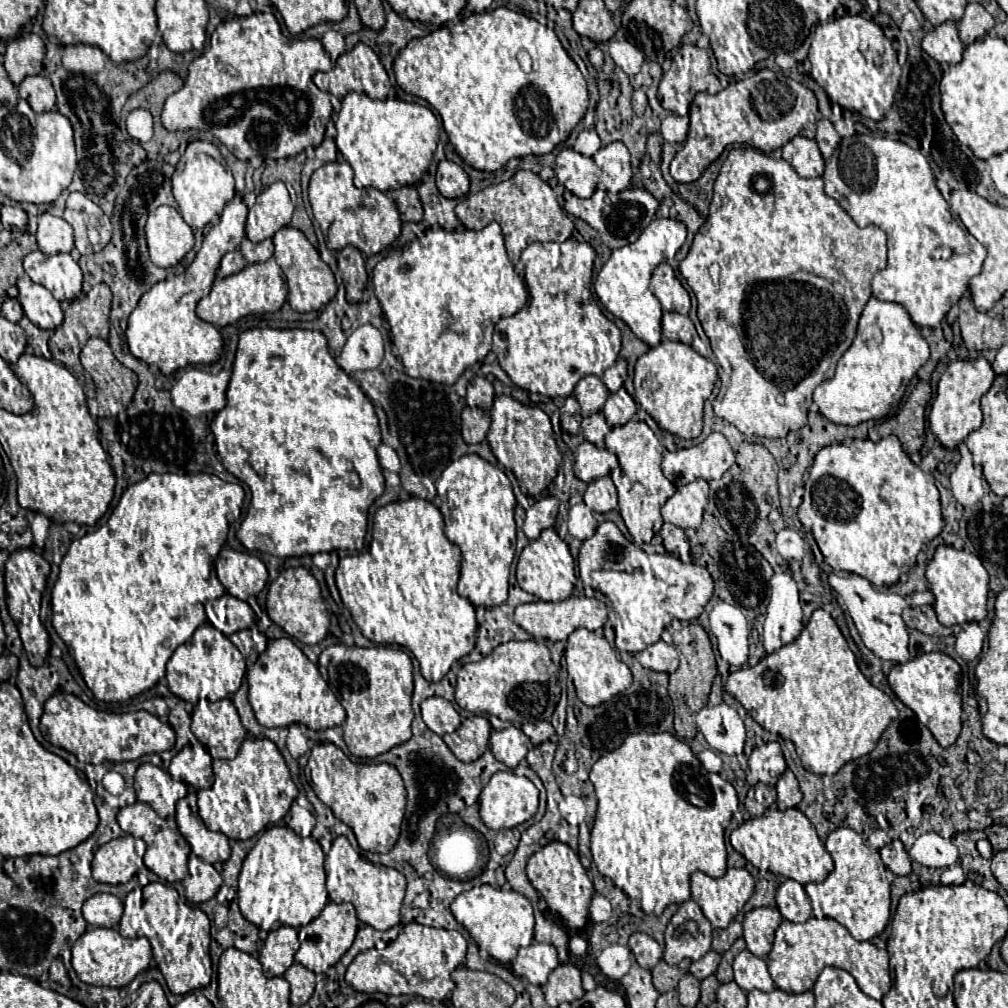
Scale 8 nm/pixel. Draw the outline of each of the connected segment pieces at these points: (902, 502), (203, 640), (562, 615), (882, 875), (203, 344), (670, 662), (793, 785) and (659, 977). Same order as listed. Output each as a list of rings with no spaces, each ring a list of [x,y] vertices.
[[[895,435],[883,437],[877,443],[871,439],[845,439],[823,447],[805,481],[805,495],[797,509],[797,517],[803,527],[813,533],[825,561],[835,571],[857,573],[877,587],[895,585],[903,573],[909,573],[923,545],[933,541],[943,529],[935,479],[907,457]]]
[[[203,623],[197,627],[193,637],[179,645],[167,661],[167,685],[173,695],[187,703],[197,703],[199,699],[219,701],[233,695],[245,677],[245,659],[239,649],[215,627]]]
[[[585,595],[569,597],[569,599],[557,601],[557,603],[551,603],[551,601],[533,601],[533,603],[519,605],[515,609],[515,621],[533,639],[537,639],[537,641],[547,639],[547,641],[555,643],[555,641],[565,641],[579,627],[585,627],[589,631],[595,631],[595,629],[603,627],[605,621],[607,621],[607,605],[603,601],[589,599]]]
[[[849,827],[835,829],[825,841],[835,869],[823,883],[805,885],[813,915],[839,921],[857,941],[869,941],[877,937],[891,919],[891,883],[886,878],[887,869],[879,853],[879,849],[890,842],[887,833],[881,829],[875,830],[867,840],[861,839],[861,835]]]
[[[235,197],[223,209],[219,223],[211,227],[211,231],[205,235],[205,241],[195,261],[187,267],[187,271],[155,283],[139,299],[139,305],[133,309],[129,317],[129,327],[125,331],[129,351],[137,359],[159,365],[159,369],[165,375],[171,375],[187,365],[199,365],[199,363],[209,365],[219,359],[223,349],[221,333],[211,323],[199,319],[195,307],[199,299],[203,299],[211,291],[221,257],[233,249],[239,249],[239,243],[245,237],[245,219],[247,219],[247,207],[241,197]]]
[[[657,641],[639,653],[639,663],[651,671],[673,673],[679,667],[679,651],[675,645],[667,645],[665,641]]]
[[[789,769],[779,777],[775,789],[777,789],[777,795],[779,795],[779,797],[777,797],[777,807],[779,807],[781,811],[791,809],[791,807],[795,807],[795,805],[801,801],[799,783],[797,783],[795,775],[793,775]]]
[[[663,959],[655,965],[655,969],[651,969],[651,975],[653,975],[653,985],[659,993],[667,993],[667,991],[673,991],[683,975],[683,971],[679,967],[671,967],[667,965]]]

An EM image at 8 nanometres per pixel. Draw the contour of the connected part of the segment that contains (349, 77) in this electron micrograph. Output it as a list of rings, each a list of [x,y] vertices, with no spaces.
[[[357,43],[351,51],[345,51],[337,59],[333,72],[316,73],[313,81],[320,90],[326,91],[339,99],[344,98],[350,91],[365,93],[371,99],[385,99],[387,93],[389,93],[389,89],[391,89],[391,81],[389,81],[389,75],[385,71],[383,63],[375,55],[375,51],[369,45],[365,45],[365,43]]]

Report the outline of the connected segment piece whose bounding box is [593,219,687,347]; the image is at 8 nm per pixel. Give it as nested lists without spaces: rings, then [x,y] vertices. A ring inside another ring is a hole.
[[[653,219],[643,229],[643,233],[639,235],[639,239],[635,243],[613,251],[611,259],[603,265],[603,269],[599,271],[599,275],[593,283],[595,293],[597,293],[599,301],[603,303],[603,307],[611,315],[625,321],[629,325],[629,329],[635,333],[635,337],[641,339],[643,343],[647,343],[649,347],[655,347],[661,343],[661,303],[649,291],[651,273],[659,263],[675,257],[679,247],[685,243],[685,235],[687,235],[687,229],[681,221]]]

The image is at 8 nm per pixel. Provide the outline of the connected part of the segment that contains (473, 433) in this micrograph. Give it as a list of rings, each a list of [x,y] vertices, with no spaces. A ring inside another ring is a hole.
[[[468,406],[463,409],[461,433],[463,433],[463,439],[467,443],[481,443],[481,441],[485,441],[489,425],[491,425],[491,417],[483,409],[475,409],[475,407]]]

